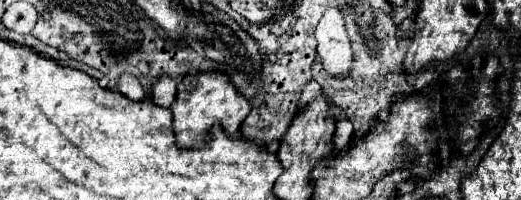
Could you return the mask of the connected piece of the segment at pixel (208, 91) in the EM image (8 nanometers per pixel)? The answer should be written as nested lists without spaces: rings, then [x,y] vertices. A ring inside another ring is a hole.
[[[202,72],[202,74],[196,74],[196,76],[188,76],[186,80],[190,80],[194,84],[194,92],[188,92],[184,88],[184,82],[178,84],[176,100],[170,106],[172,116],[174,116],[176,142],[180,146],[200,148],[202,144],[206,144],[206,140],[210,136],[210,126],[216,124],[216,122],[222,124],[222,128],[224,128],[224,132],[228,136],[237,136],[240,124],[250,114],[250,104],[248,104],[248,100],[242,94],[238,94],[238,90],[234,88],[234,84],[228,78],[228,74]]]

